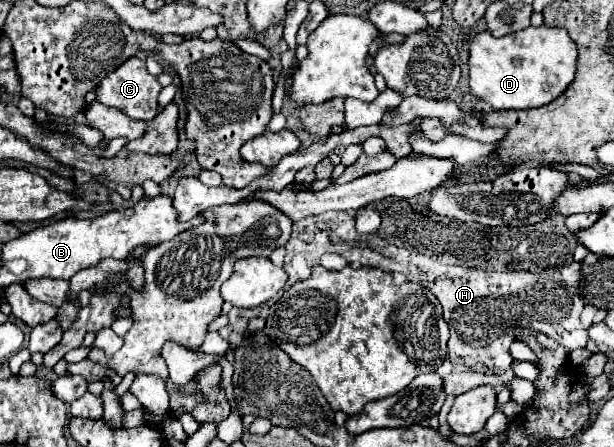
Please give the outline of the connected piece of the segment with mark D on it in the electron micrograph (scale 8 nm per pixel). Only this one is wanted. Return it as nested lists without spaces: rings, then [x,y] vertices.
[[[545,24],[537,28],[529,26],[503,38],[495,38],[489,32],[481,32],[471,42],[469,86],[479,100],[485,100],[495,110],[523,110],[545,106],[567,90],[567,86],[575,78],[575,72],[577,72],[577,44],[569,38],[565,28],[549,28]]]

